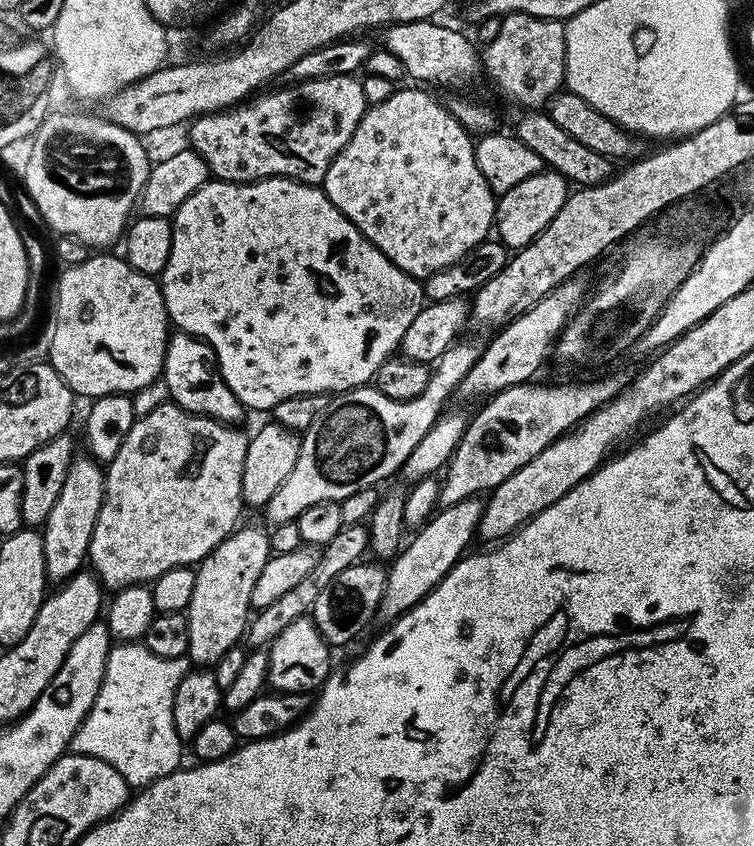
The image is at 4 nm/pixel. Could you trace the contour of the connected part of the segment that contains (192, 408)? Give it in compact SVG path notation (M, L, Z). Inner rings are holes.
M179 330L169 335L162 378L166 382L169 401L190 414L233 426L239 425L239 420L246 415L244 403L222 378L214 350L197 336L189 336L187 332Z

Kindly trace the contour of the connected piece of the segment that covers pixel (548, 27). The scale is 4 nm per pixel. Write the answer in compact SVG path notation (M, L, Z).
M515 12L503 17L494 42L483 45L482 68L510 99L524 110L540 110L565 87L566 24Z

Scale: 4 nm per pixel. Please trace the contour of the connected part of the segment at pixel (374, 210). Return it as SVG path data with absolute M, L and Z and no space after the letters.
M401 87L394 92L392 97L387 98L381 104L369 107L367 111L365 111L363 118L358 122L358 126L350 138L350 142L346 142L346 146L337 154L334 158L334 162L330 162L330 170L326 170L326 178L324 179L322 187L326 195L330 198L330 202L334 202L334 206L338 211L340 211L375 248L382 250L382 254L386 254L386 258L390 258L390 262L394 262L394 266L398 266L398 270L402 270L406 274L413 276L414 279L423 282L430 274L438 274L438 270L450 266L454 262L458 262L467 252L477 248L483 240L489 239L490 233L493 231L496 223L498 196L497 193L490 190L486 178L482 178L482 170L478 170L478 162L476 161L476 146L473 137L458 122L458 118L454 118L451 107L445 106L445 108L443 108L443 106L428 93L431 91L425 90L423 87L408 87L412 88L402 89Z

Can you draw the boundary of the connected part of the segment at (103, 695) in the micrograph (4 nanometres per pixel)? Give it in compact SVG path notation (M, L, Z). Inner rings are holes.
M120 642L109 647L106 674L90 714L78 726L72 752L110 762L136 790L181 767L182 741L174 730L174 690L190 671L187 656L158 658L142 642Z

